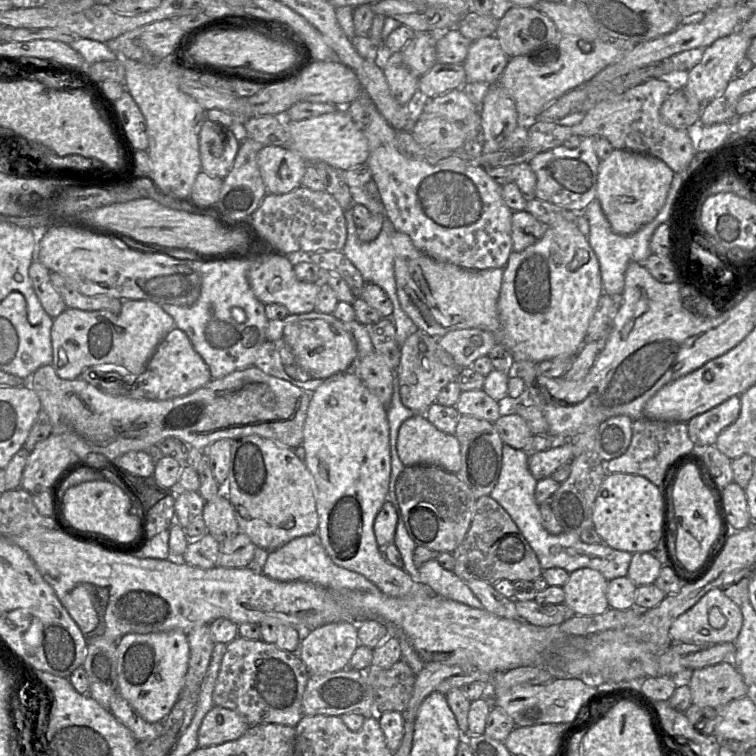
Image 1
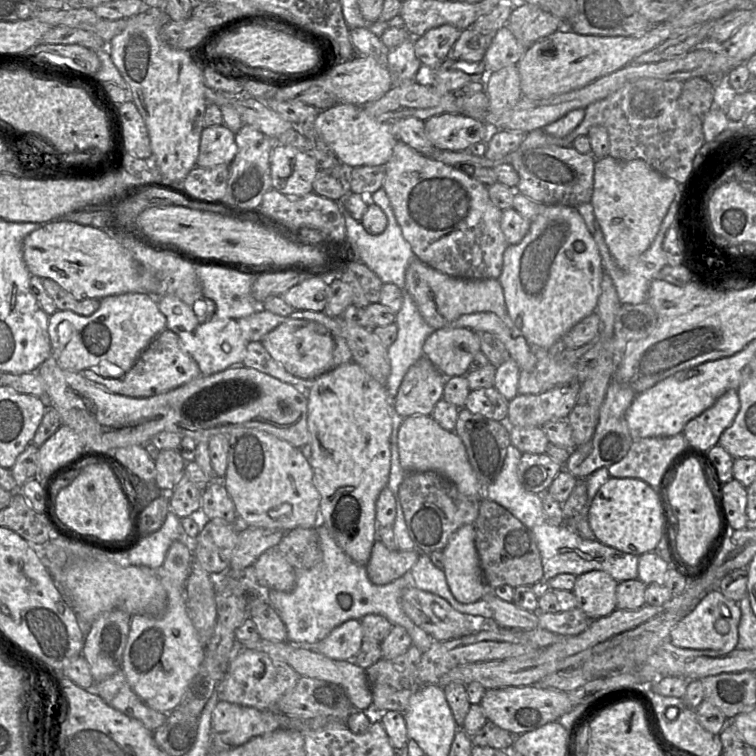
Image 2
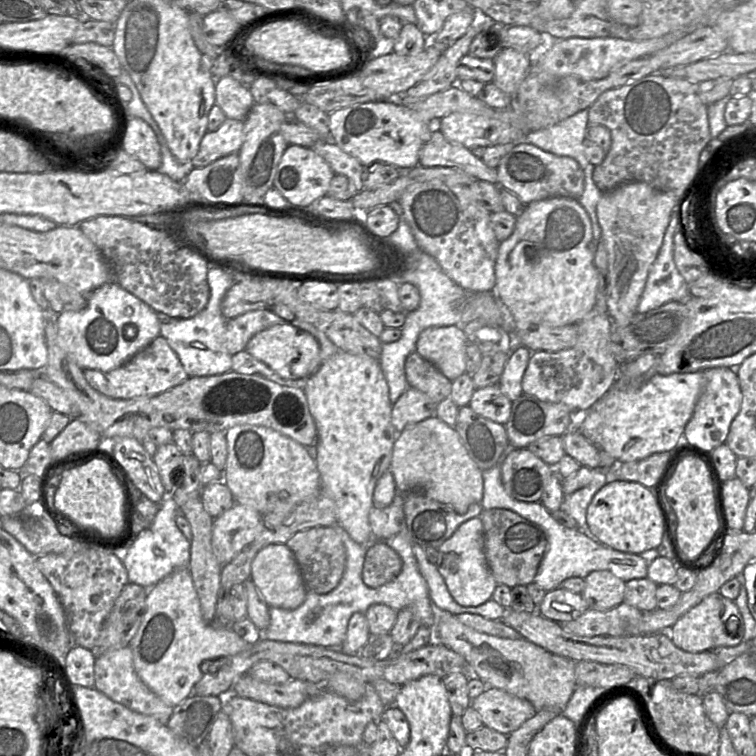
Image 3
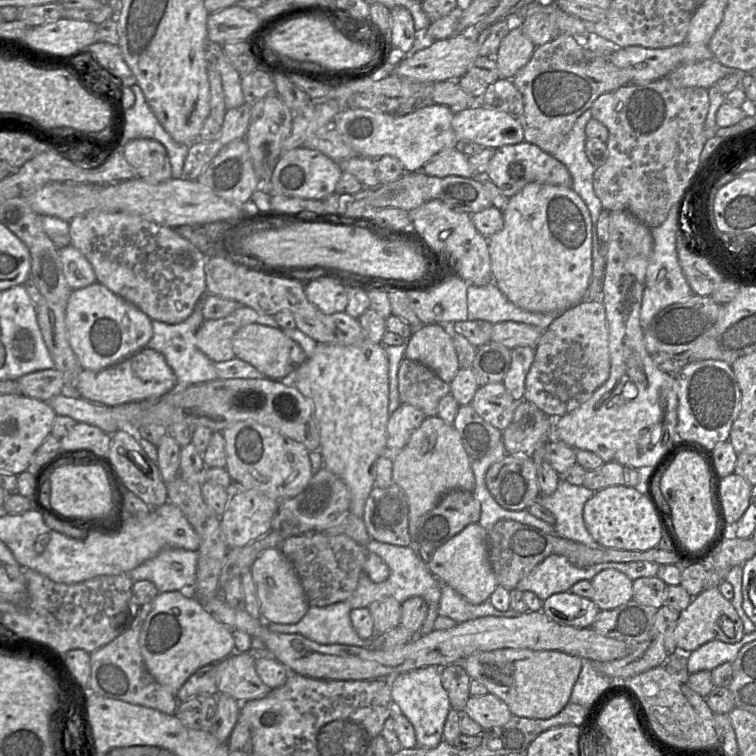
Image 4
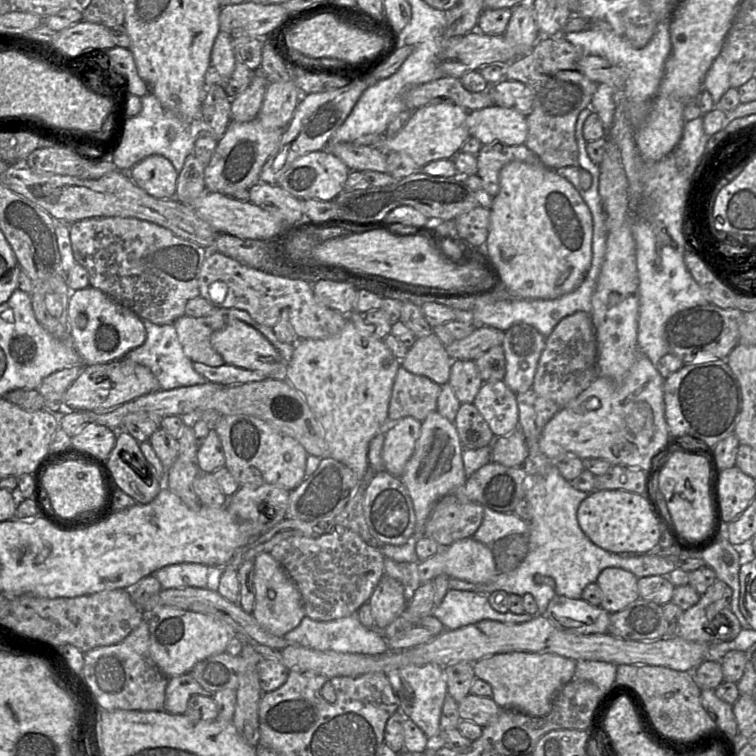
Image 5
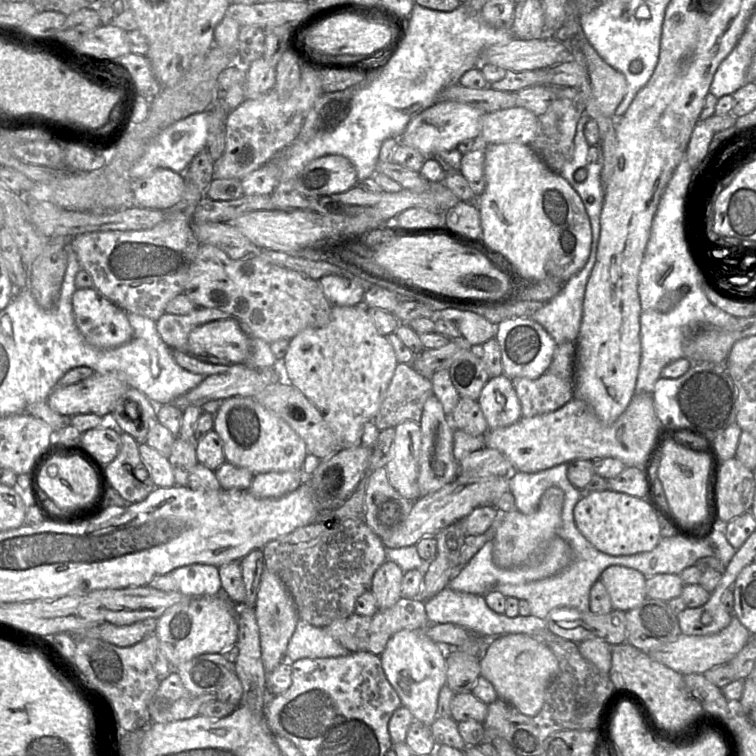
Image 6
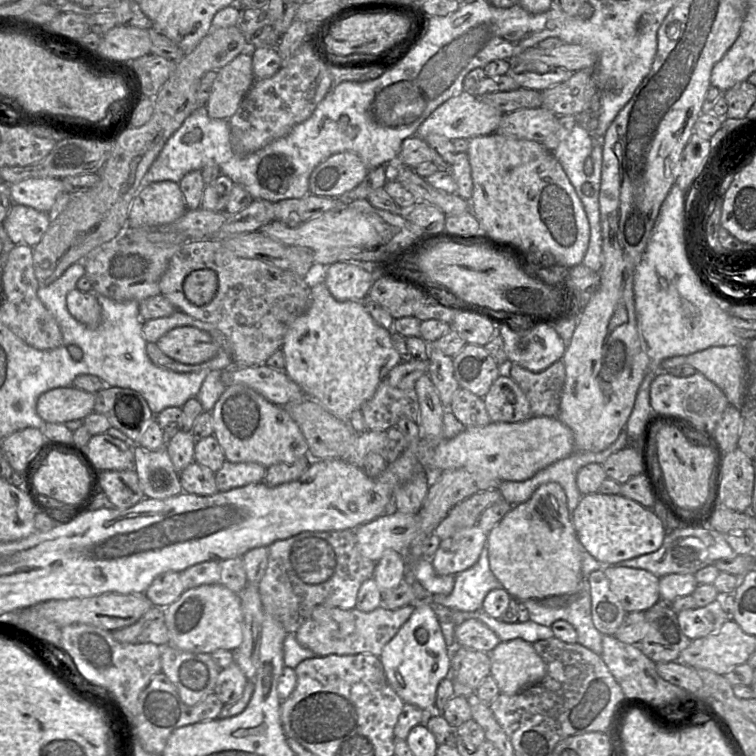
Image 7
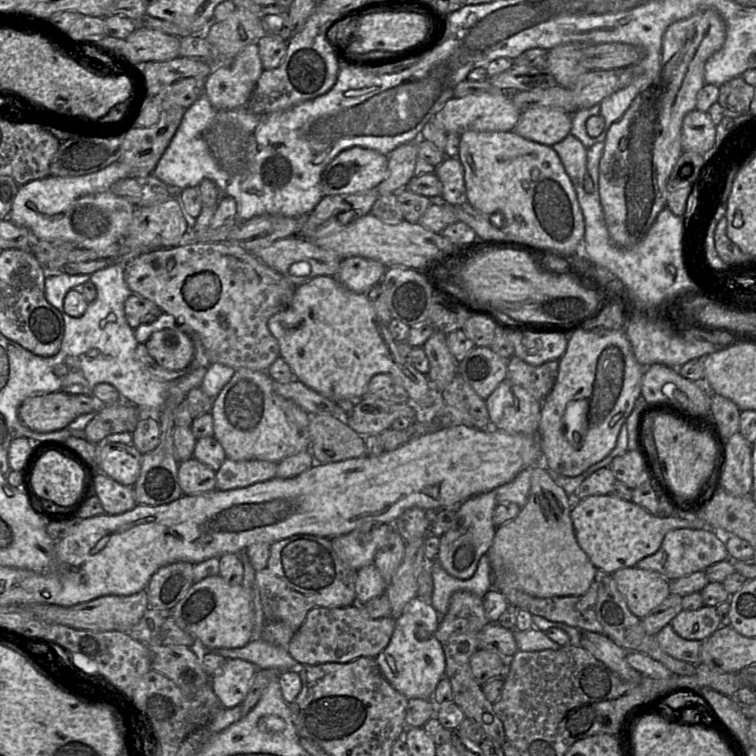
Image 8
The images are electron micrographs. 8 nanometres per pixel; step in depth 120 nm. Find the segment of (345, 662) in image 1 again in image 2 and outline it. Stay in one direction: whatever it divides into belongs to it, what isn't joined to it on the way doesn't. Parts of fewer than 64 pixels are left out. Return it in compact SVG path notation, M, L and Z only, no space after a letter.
M353 619L334 628L314 649L333 660L352 661L360 651L363 640L361 621Z

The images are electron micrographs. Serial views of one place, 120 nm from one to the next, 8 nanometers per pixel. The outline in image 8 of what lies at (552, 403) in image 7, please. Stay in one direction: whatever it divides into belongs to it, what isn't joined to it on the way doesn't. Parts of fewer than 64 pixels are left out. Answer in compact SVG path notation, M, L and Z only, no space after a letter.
M513 355L507 360L507 378L543 403L556 381L558 368L559 360L532 366Z

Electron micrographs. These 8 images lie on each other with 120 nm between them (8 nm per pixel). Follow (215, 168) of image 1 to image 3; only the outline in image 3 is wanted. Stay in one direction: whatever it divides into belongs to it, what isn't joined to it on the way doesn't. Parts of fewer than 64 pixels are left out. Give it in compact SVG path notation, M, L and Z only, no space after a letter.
M226 118L220 127L203 136L192 159L194 168L202 168L232 153L238 153L244 142L243 120Z

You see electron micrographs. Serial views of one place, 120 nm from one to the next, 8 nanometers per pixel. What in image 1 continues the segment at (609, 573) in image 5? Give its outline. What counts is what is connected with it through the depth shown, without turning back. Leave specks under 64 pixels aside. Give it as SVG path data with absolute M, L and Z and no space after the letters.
M581 568L569 573L567 582L562 587L565 593L564 604L574 611L575 615L593 616L604 613L609 609L607 599L608 582L604 576L595 569Z

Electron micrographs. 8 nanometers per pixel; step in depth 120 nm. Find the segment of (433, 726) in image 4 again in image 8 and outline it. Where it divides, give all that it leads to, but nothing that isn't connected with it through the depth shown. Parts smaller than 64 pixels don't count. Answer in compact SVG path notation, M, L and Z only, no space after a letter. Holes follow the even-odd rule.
M416 597L406 605L395 622L389 644L375 657L379 668L390 685L408 700L414 698L432 700L446 669L444 650L436 637L440 624L439 613L429 601ZM419 628L425 629L422 635L419 635Z

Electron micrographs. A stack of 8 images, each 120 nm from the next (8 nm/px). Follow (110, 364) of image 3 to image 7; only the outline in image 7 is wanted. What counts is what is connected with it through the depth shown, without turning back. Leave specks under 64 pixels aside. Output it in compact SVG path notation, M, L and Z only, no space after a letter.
M75 288L68 292L66 304L69 313L80 323L88 327L99 324L102 310L93 291L82 292Z

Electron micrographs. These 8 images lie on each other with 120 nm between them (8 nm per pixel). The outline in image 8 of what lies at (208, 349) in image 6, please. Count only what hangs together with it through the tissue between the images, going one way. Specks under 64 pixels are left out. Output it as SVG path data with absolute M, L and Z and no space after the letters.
M176 329L154 332L145 346L157 364L169 371L188 369L194 358L194 344L191 338Z

